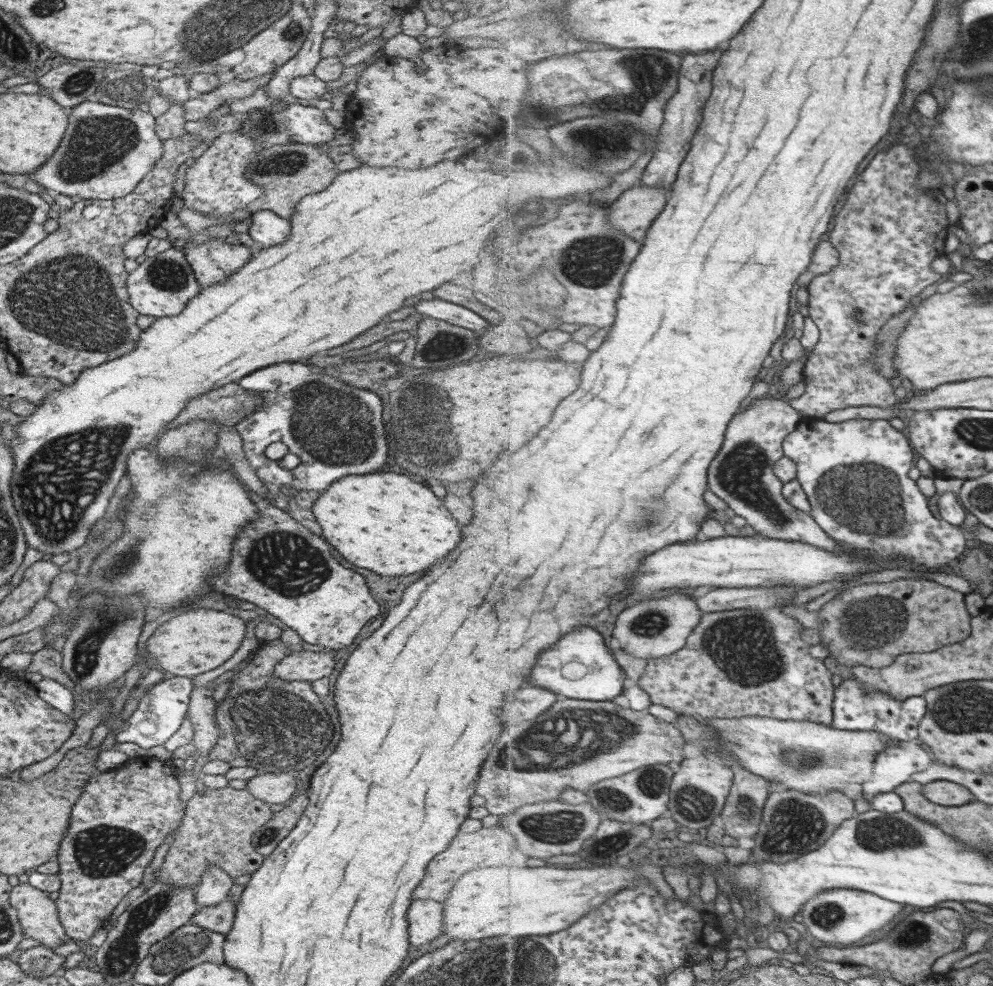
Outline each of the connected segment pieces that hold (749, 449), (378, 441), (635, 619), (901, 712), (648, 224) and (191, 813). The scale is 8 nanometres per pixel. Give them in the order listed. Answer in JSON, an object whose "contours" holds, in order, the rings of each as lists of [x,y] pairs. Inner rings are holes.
{"contours":[[[[765,395],[750,404],[745,412],[734,418],[734,423],[730,426],[730,432],[726,436],[725,449],[721,451],[711,466],[710,489],[721,496],[738,515],[748,520],[750,530],[758,530],[758,535],[785,541],[810,542],[816,546],[820,544],[820,548],[826,548],[830,552],[838,552],[840,544],[826,534],[826,530],[817,522],[817,519],[812,514],[794,506],[786,498],[785,483],[778,478],[775,470],[778,462],[786,458],[786,440],[807,419],[802,418],[797,408],[784,396]]],[[[304,361],[274,363],[272,366],[262,367],[261,369],[247,374],[244,378],[238,380],[237,383],[250,394],[255,394],[255,397],[258,398],[258,406],[254,407],[254,410],[250,410],[249,414],[246,414],[246,417],[242,418],[242,421],[234,426],[234,429],[242,438],[243,452],[245,453],[246,458],[250,461],[252,468],[256,471],[257,477],[272,495],[273,499],[272,501],[269,501],[274,506],[287,512],[289,498],[293,497],[294,494],[301,490],[326,490],[334,480],[338,480],[338,478],[342,478],[342,476],[348,476],[348,474],[368,474],[368,472],[378,472],[380,466],[384,466],[384,462],[386,462],[386,458],[388,458],[388,446],[390,446],[390,443],[386,442],[386,438],[388,438],[388,435],[386,435],[386,424],[382,423],[381,420],[382,409],[384,408],[381,404],[381,397],[376,395],[373,390],[356,388],[343,380],[338,380],[335,376],[325,374],[323,370],[318,370],[314,366],[307,365]],[[275,442],[285,444],[288,447],[288,453],[296,454],[296,456],[300,458],[300,463],[296,469],[284,470],[284,468],[280,468],[278,461],[268,459],[268,457],[264,455],[266,448]],[[280,487],[290,487],[293,492],[291,495],[284,495],[284,493],[280,493]]],[[[676,593],[662,600],[652,600],[652,604],[636,604],[628,608],[618,622],[616,630],[616,642],[626,652],[640,658],[662,658],[676,654],[688,645],[688,638],[694,634],[694,630],[701,624],[706,612],[689,595]]],[[[854,675],[837,687],[833,722],[836,728],[883,732],[900,741],[917,741],[921,738],[920,725],[929,711],[929,702],[925,696],[901,701],[886,692],[866,692],[864,689],[861,680]]],[[[634,186],[612,204],[609,217],[620,230],[644,244],[656,219],[669,206],[671,192],[666,187]]],[[[232,787],[205,789],[197,792],[188,801],[178,834],[170,843],[164,863],[160,867],[160,883],[174,888],[200,886],[201,874],[212,865],[219,866],[230,877],[236,879],[242,874],[252,874],[263,863],[262,856],[252,845],[253,834],[265,825],[274,812],[271,804],[251,795],[249,790]]]]}

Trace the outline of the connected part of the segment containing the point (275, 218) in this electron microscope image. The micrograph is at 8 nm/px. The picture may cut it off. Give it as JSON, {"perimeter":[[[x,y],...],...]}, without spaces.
{"perimeter":[[[260,210],[247,220],[250,238],[262,247],[274,246],[284,242],[291,233],[289,219],[282,218],[274,212]]]}

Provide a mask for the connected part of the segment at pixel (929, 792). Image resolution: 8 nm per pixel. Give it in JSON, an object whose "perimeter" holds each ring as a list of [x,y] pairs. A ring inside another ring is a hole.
{"perimeter":[[[938,780],[925,785],[925,795],[944,806],[964,806],[974,802],[974,792],[954,781]]]}

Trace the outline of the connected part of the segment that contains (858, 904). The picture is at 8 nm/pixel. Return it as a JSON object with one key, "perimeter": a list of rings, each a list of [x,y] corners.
{"perimeter":[[[828,890],[806,904],[801,913],[800,920],[810,931],[814,938],[818,938],[828,945],[844,944],[851,945],[853,942],[860,942],[874,932],[884,930],[888,924],[896,922],[896,918],[904,912],[904,906],[898,902],[890,902],[886,898],[880,898],[878,894],[870,894],[864,890]]]}

